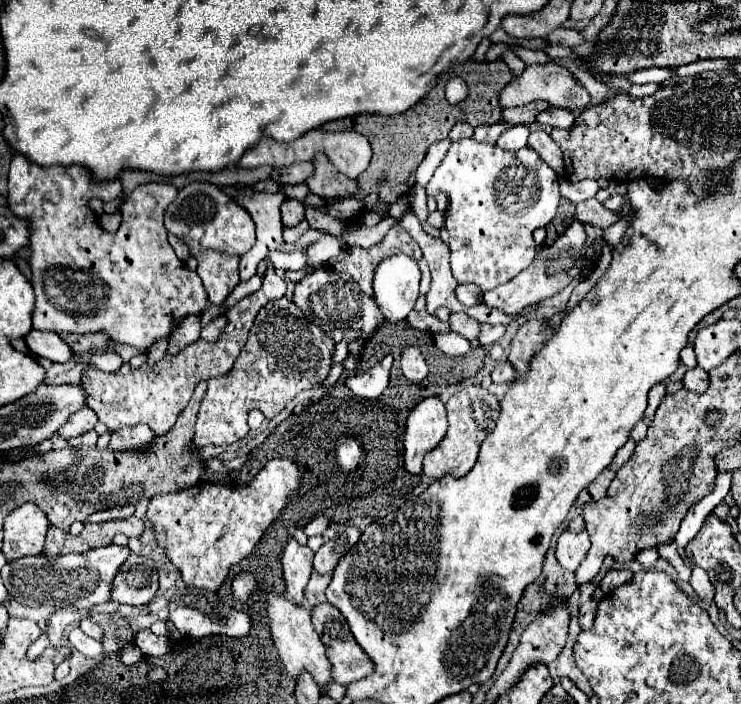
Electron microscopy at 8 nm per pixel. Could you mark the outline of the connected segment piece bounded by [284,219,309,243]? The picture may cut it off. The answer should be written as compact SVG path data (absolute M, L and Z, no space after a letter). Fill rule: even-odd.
M304 219L304 221L301 221L296 227L286 227L284 229L284 241L286 243L296 243L304 233L306 233L306 225L309 225L308 221Z

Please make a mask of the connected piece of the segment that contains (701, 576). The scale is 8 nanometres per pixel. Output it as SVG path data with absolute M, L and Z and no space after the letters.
M694 567L692 569L690 585L700 595L700 599L704 603L714 603L714 585L710 583L710 579L708 579L708 575L706 575L704 569L700 569L700 567Z

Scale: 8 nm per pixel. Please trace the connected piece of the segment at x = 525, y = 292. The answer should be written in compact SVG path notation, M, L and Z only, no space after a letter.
M574 221L558 239L556 243L552 243L550 247L542 247L532 265L526 267L520 275L516 275L514 279L510 279L506 285L502 287L496 287L492 291L486 291L484 293L484 303L488 307L496 307L508 315L516 315L520 313L522 309L546 299L546 297L552 297L554 293L562 291L580 271L588 271L588 267L584 265L584 261L580 259L580 249L584 247L584 241L586 241L586 233L584 233L584 225L580 221Z

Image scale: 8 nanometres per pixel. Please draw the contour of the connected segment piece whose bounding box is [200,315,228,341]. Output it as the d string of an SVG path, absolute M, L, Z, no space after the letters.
M224 315L216 317L214 321L210 321L210 323L202 329L200 337L206 339L206 341L218 341L218 337L222 335L222 327L226 327L226 323L228 323L228 319L226 319Z

